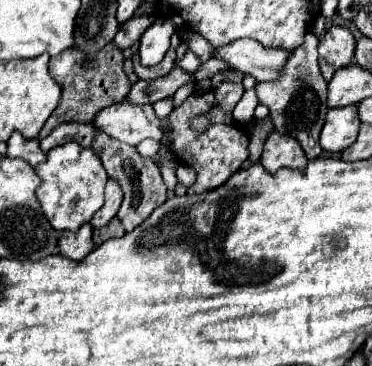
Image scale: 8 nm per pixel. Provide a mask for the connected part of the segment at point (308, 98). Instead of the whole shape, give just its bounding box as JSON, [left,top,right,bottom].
[254,32,328,160]

